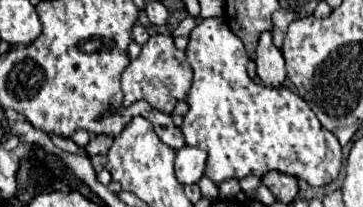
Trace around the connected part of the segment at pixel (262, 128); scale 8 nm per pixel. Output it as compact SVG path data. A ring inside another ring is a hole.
M224 18L202 20L194 26L188 36L186 60L192 66L194 78L186 96L188 112L182 132L188 146L196 146L208 154L204 176L216 186L228 178L262 178L268 170L292 174L310 186L324 186L338 178L342 148L336 136L288 88L268 88L248 78L248 54Z

